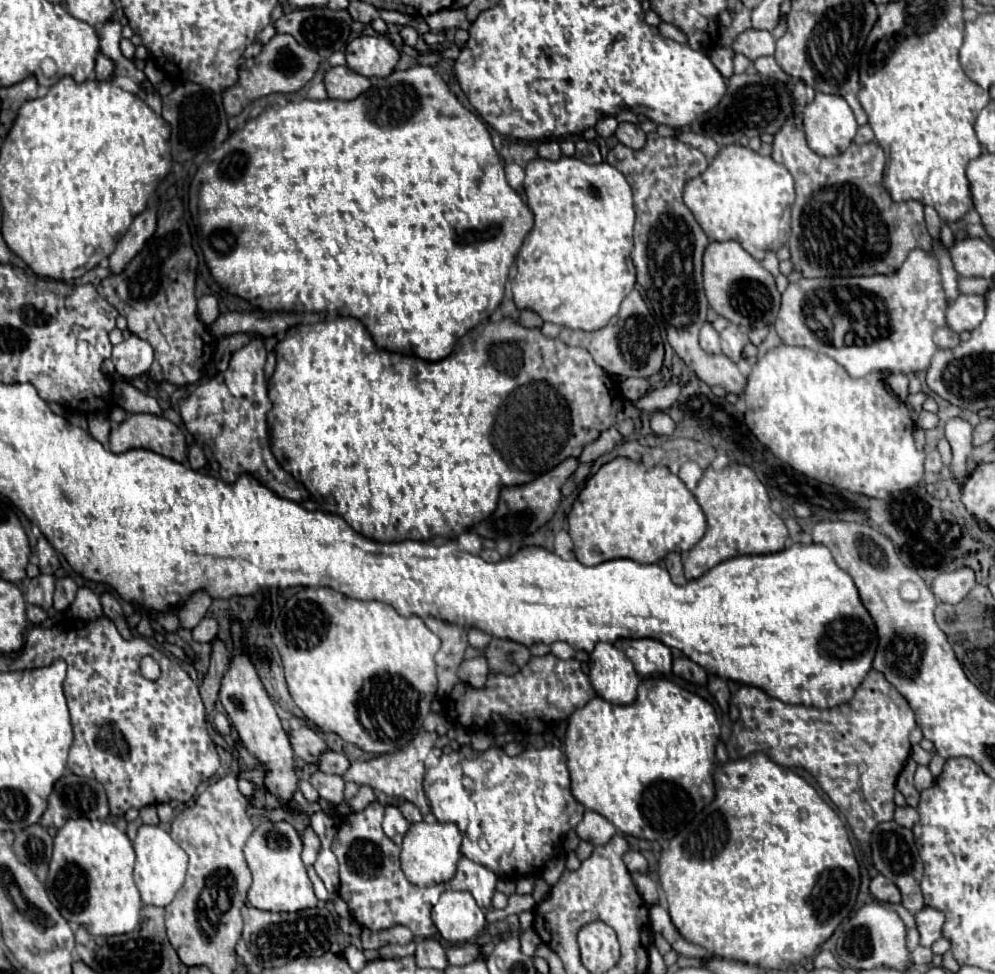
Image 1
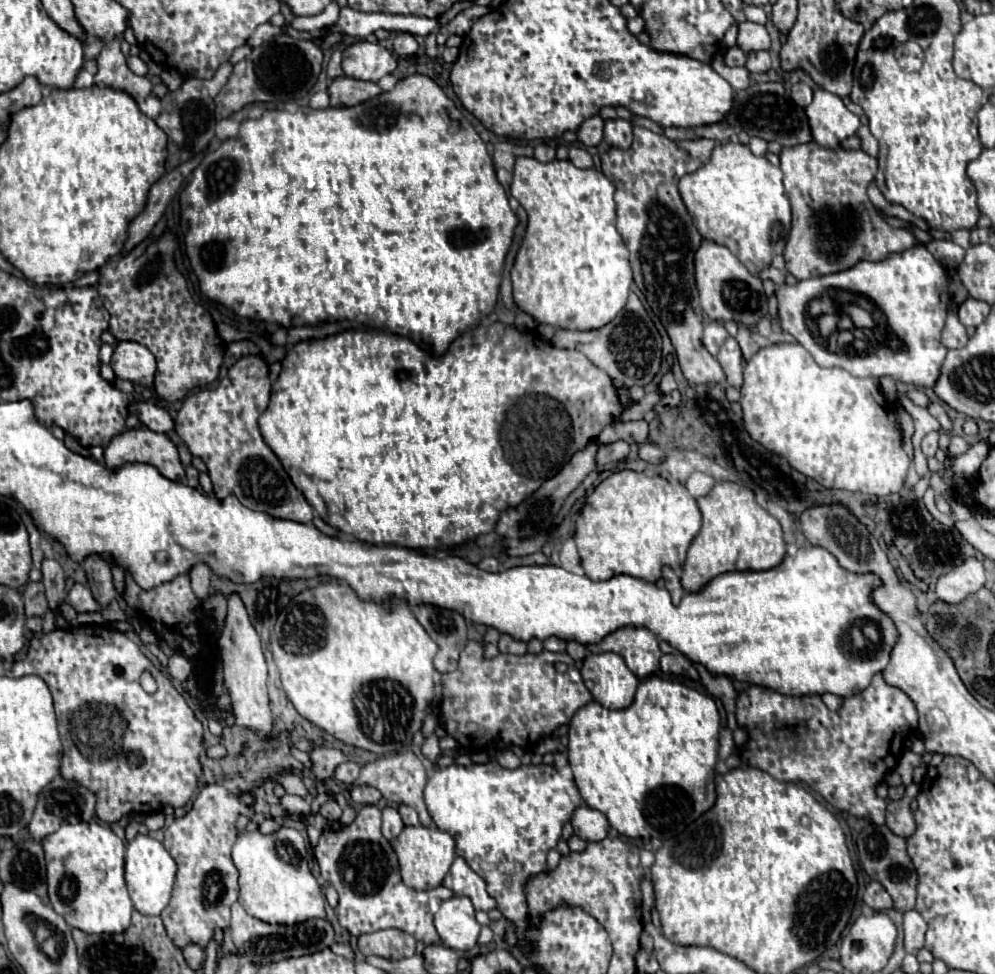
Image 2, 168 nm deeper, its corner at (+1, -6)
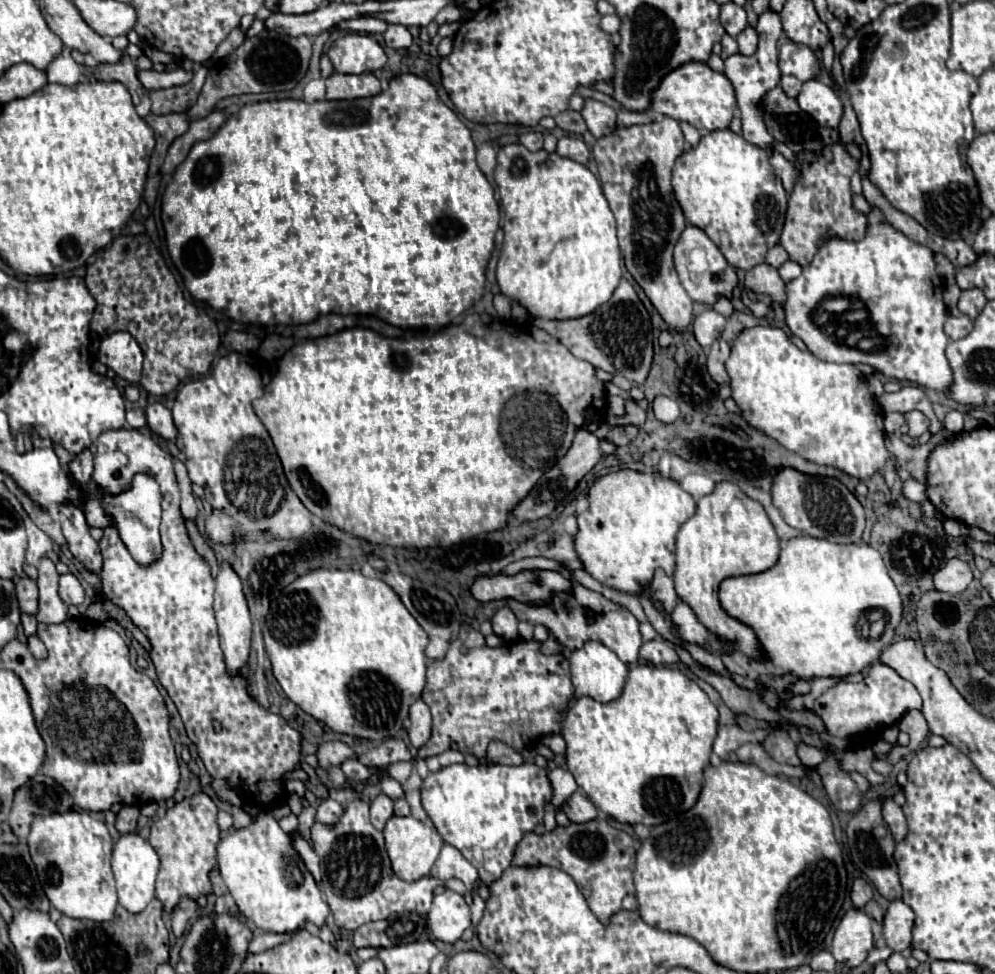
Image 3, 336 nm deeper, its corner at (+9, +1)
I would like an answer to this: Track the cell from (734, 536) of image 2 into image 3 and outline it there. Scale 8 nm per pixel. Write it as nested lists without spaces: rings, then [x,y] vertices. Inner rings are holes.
[[[718,482],[712,494],[700,498],[696,514],[682,524],[676,534],[676,572],[674,588],[698,616],[698,620],[720,638],[732,642],[736,650],[752,660],[760,660],[760,644],[752,628],[730,618],[718,602],[718,584],[728,576],[758,574],[772,568],[780,554],[776,530],[760,506],[732,482]]]

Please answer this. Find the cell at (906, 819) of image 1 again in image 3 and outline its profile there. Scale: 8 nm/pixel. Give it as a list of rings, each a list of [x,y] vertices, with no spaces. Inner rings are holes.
[[[888,796],[888,798],[882,800],[882,816],[884,816],[884,820],[886,820],[886,824],[888,824],[894,840],[900,842],[906,836],[908,826],[906,826],[906,816],[904,816],[902,808],[894,802],[892,796]]]

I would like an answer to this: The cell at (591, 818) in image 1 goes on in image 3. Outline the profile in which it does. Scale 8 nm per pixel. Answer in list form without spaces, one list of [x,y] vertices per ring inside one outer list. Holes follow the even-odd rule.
[[[574,792],[564,804],[562,804],[562,812],[570,818],[570,822],[590,822],[596,818],[596,806],[582,794],[582,792]]]

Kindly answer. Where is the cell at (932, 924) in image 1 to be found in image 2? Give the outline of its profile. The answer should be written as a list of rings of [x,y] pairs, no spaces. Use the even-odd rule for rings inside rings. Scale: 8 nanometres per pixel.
[[[918,911],[904,913],[904,949],[906,953],[918,953],[924,947],[928,923],[922,919]]]

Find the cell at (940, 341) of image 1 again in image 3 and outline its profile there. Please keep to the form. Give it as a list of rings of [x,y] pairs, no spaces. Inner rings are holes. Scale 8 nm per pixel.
[[[948,316],[946,324],[944,324],[944,332],[948,334],[950,340],[958,340],[958,338],[964,338],[968,332],[972,330],[972,318],[968,316]]]

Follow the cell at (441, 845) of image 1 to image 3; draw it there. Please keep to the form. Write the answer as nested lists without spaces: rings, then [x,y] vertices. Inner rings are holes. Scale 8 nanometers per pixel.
[[[392,816],[384,826],[384,838],[386,838],[386,852],[390,856],[394,874],[402,880],[408,880],[408,882],[414,882],[422,876],[428,876],[430,868],[434,866],[434,862],[444,846],[444,840],[440,838],[438,830],[432,824],[420,822],[412,816],[406,816],[406,818]]]

